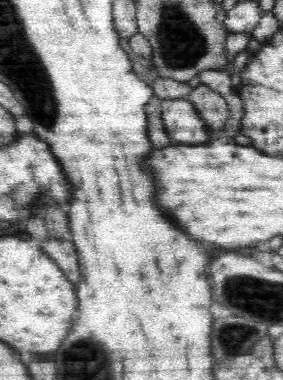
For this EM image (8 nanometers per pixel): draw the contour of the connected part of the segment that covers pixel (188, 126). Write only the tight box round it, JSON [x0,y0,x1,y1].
[161,97,211,144]

